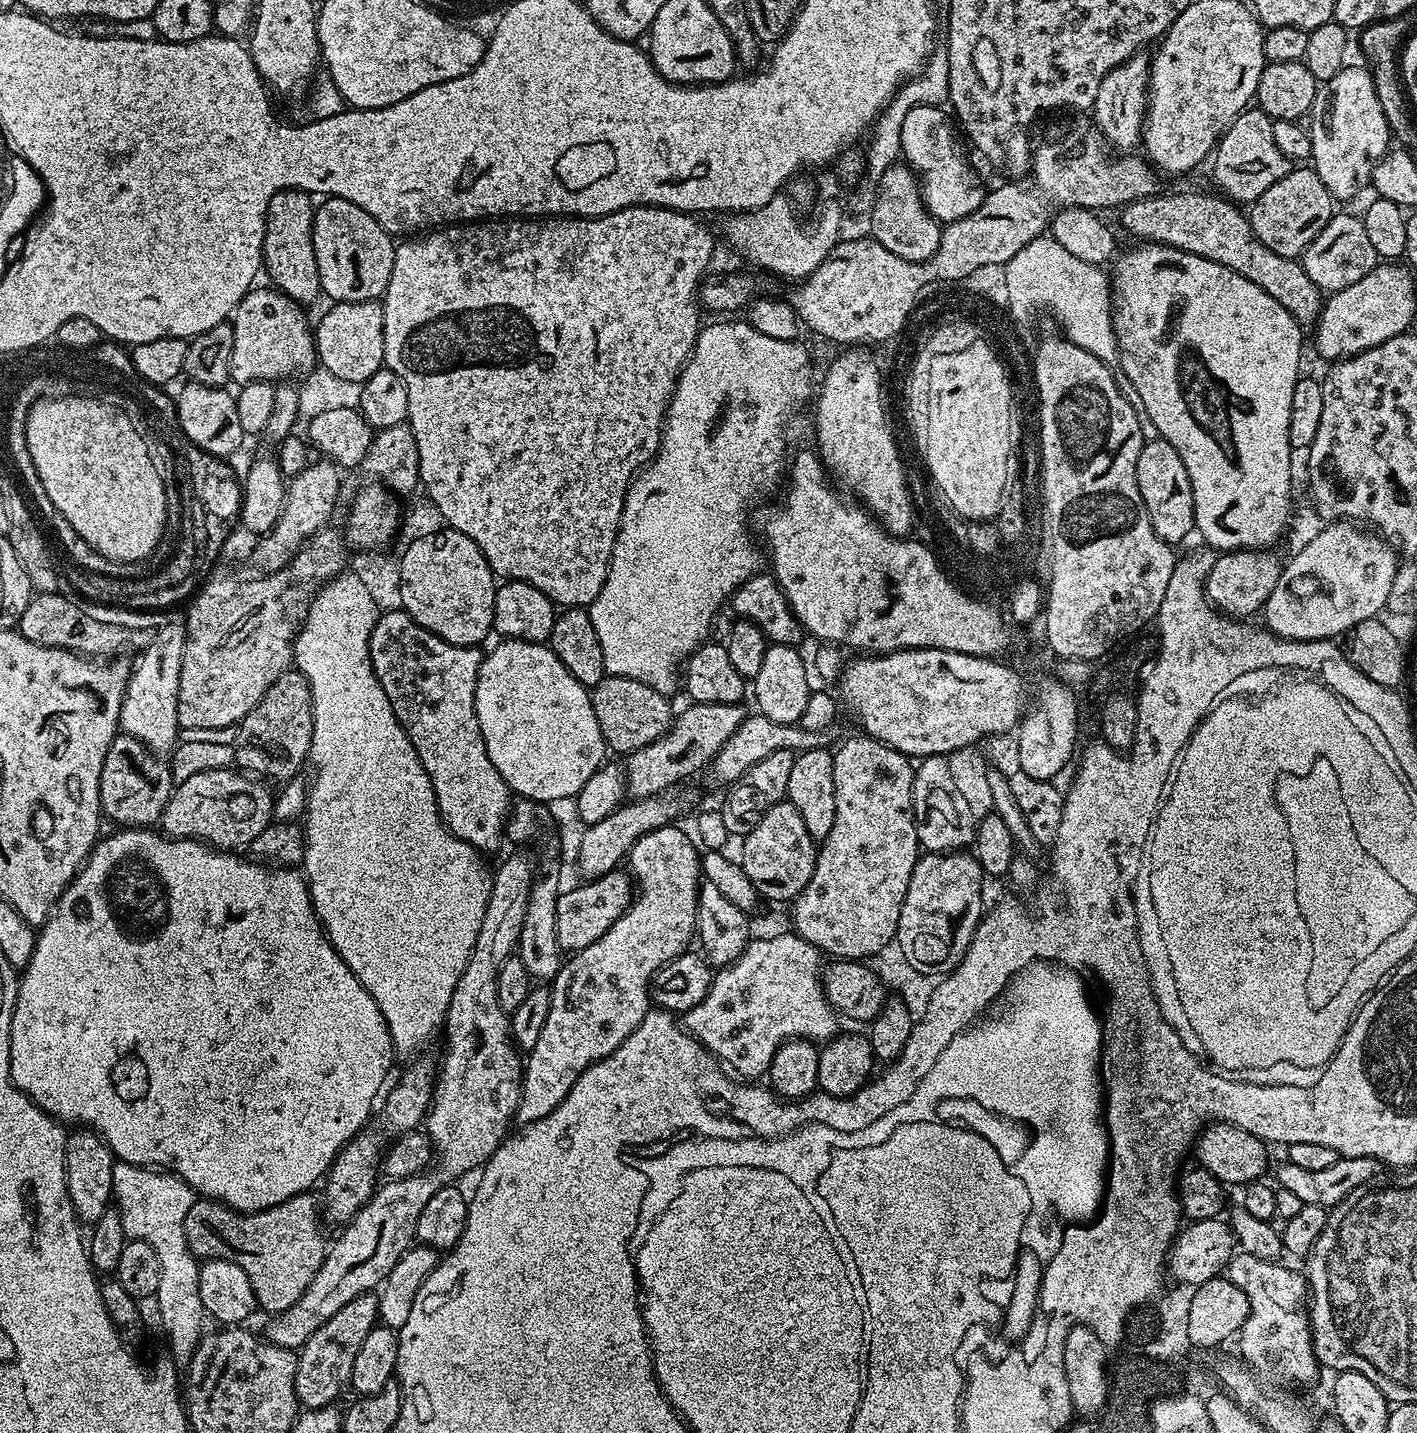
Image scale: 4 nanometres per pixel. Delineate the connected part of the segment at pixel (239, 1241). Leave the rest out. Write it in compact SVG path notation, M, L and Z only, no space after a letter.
M311 1191L299 1192L278 1206L270 1206L261 1212L233 1212L227 1204L218 1200L197 1198L194 1206L190 1206L190 1214L186 1214L186 1242L192 1255L205 1260L225 1260L234 1262L234 1266L242 1266L250 1278L250 1286L256 1292L256 1302L268 1314L285 1312L302 1298L306 1286L314 1282L318 1270L324 1264L326 1243L324 1244L324 1228L322 1223L322 1204L312 1197Z

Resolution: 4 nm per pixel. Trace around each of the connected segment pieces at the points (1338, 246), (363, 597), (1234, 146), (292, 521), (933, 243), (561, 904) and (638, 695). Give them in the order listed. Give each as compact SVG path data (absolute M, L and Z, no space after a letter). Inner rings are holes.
M1337 211L1330 218L1330 222L1326 222L1318 238L1310 242L1310 246L1304 251L1302 263L1310 282L1314 282L1314 286L1319 288L1321 293L1331 294L1346 290L1346 286L1366 278L1366 274L1376 268L1378 257L1374 245L1366 235L1363 219L1359 215L1351 216L1348 212Z
M345 570L339 576L328 581L316 596L312 599L312 604L308 608L308 613L300 626L300 631L296 634L296 640L292 643L292 659L295 667L299 672L308 679L308 685L312 691L312 709L314 710L314 734L312 735L312 745L308 751L311 763L316 763L316 777L310 780L308 790L308 802L306 805L306 819L303 821L302 827L304 830L304 858L302 861L302 872L308 882L308 893L312 899L312 905L316 911L316 916L320 919L320 925L324 927L324 933L328 936L328 941L334 946L334 950L346 962L346 966L350 966L350 970L354 974L354 978L358 978L358 982L362 982L362 986L366 986L366 990L374 998L374 1002L378 1002L378 1010L382 1010L382 1018L386 1022L386 1026L390 1030L390 1038L392 1040L393 1051L400 1057L413 1057L419 1053L420 1049L428 1039L436 1032L436 1027L445 1023L448 1015L448 1007L450 1006L450 998L454 994L454 986L458 986L458 978L462 978L462 970L466 970L466 962L470 962L470 954L474 950L474 942L478 942L478 930L482 930L482 918L486 918L486 906L490 902L490 890L492 889L492 872L489 869L484 869L481 853L477 852L472 845L467 844L464 840L459 840L451 830L444 825L440 818L440 807L436 805L436 791L432 788L430 778L426 774L426 770L422 766L422 762L418 758L418 754L414 750L414 746L410 742L410 738L406 734L406 730L398 722L398 718L394 714L394 710L390 706L390 698L386 698L386 690L382 690L382 686L378 682L378 678L372 669L370 662L370 650L368 649L368 639L374 630L378 619L378 607L371 597L366 585L361 580L360 576L351 570Z
M1249 107L1226 129L1214 149L1210 165L1212 164L1212 176L1221 188L1217 189L1237 205L1251 205L1253 200L1266 194L1266 190L1270 190L1274 182L1278 182L1290 171L1288 156L1282 154L1282 150L1278 150L1278 145L1274 143L1272 121L1272 117L1260 107Z
M327 458L309 463L297 476L291 477L286 484L284 509L275 528L263 537L264 540L252 552L252 560L265 573L282 570L297 552L329 523L332 511L336 508L336 499L340 496L341 469Z
M905 163L892 164L883 174L868 223L871 239L886 247L890 253L897 254L898 258L927 263L940 249L941 223L927 210L921 198L919 180L914 170Z
M627 871L607 872L605 876L580 882L577 888L561 891L556 903L556 937L565 953L581 952L586 946L598 942L606 930L626 912L634 899L634 880Z
M604 675L602 682L598 682L590 689L594 715L601 727L607 747L614 753L637 752L642 746L650 746L658 738L666 734L672 725L674 711L665 693L654 690L637 680L622 678L621 676Z

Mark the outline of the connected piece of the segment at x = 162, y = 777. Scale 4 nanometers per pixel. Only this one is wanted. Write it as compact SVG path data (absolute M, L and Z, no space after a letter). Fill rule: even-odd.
M117 734L114 742L110 742L110 750L106 752L106 762L102 762L102 782L100 783L100 811L125 828L146 828L155 825L164 812L166 802L172 797L174 779L168 769L167 759L161 758L142 741L127 734Z

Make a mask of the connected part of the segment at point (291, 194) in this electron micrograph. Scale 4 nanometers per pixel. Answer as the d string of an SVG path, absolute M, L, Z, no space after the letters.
M287 188L274 198L266 214L266 234L264 235L263 271L268 272L271 287L284 293L301 306L309 306L321 299L318 262L314 258L314 238L312 237L312 214L314 200L309 193Z

